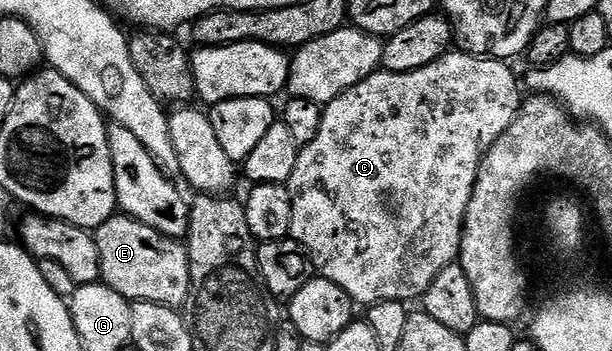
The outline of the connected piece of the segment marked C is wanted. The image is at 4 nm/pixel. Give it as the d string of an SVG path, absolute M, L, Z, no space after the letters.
M449 51L418 71L371 73L362 83L350 87L350 91L338 95L338 99L323 106L322 128L318 130L318 135L312 142L301 148L298 163L294 163L294 175L286 182L288 190L292 192L294 207L290 237L304 248L304 252L312 261L313 270L330 283L337 284L357 306L367 307L383 301L412 303L415 297L416 300L423 298L425 291L430 287L430 283L434 283L438 274L459 258L464 220L478 179L480 160L520 114L522 85L508 65L511 64L500 59L475 57L473 53L463 51Z

